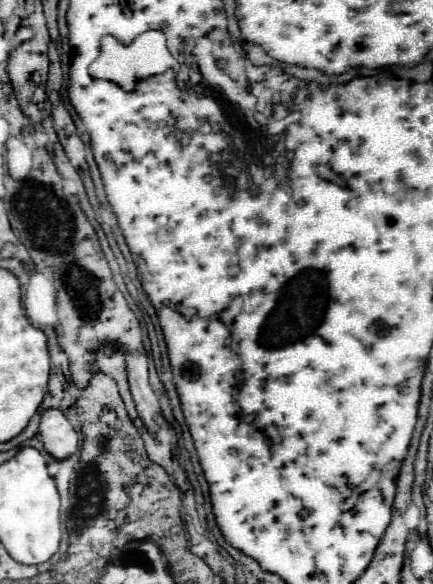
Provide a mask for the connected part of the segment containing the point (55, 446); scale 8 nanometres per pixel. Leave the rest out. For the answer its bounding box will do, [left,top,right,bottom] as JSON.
[38,409,80,459]

